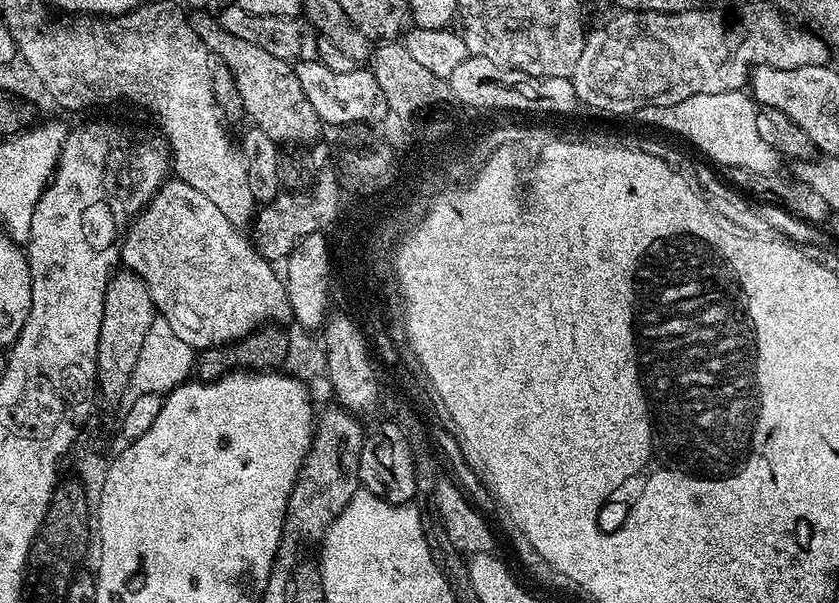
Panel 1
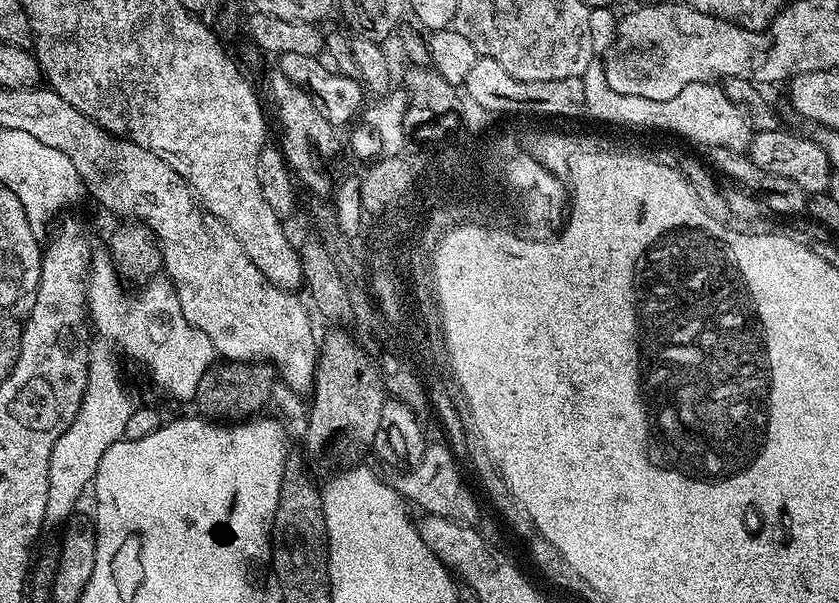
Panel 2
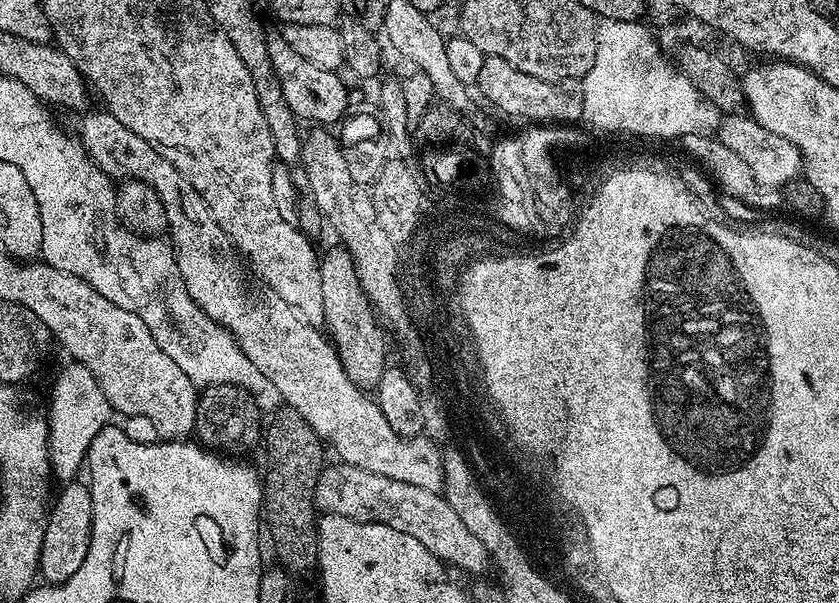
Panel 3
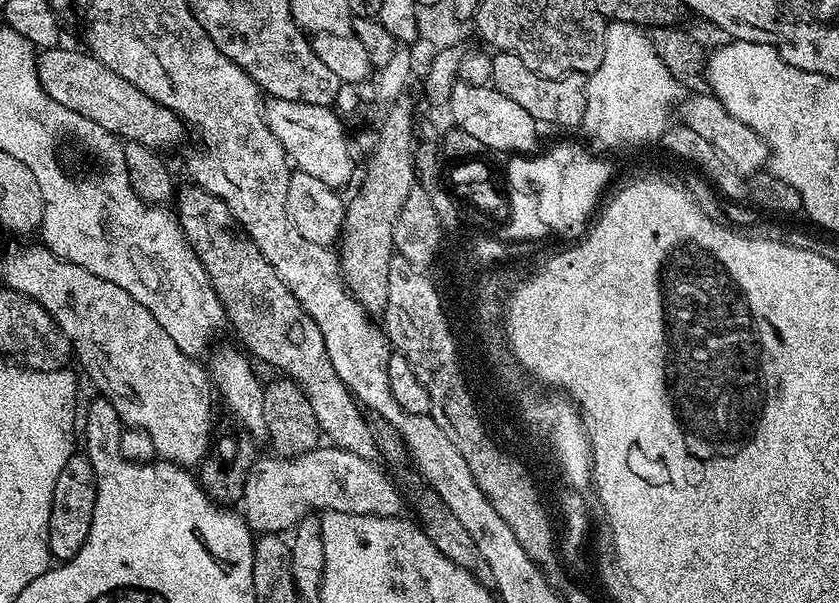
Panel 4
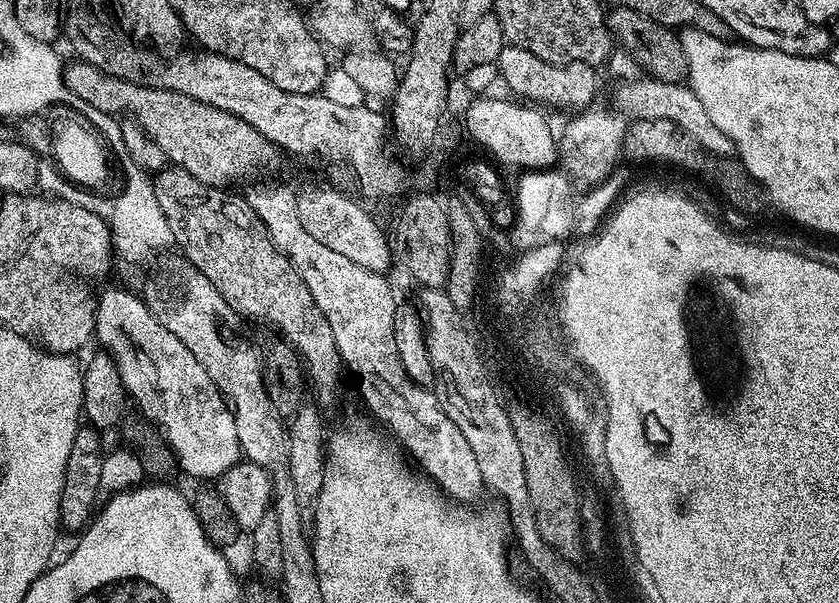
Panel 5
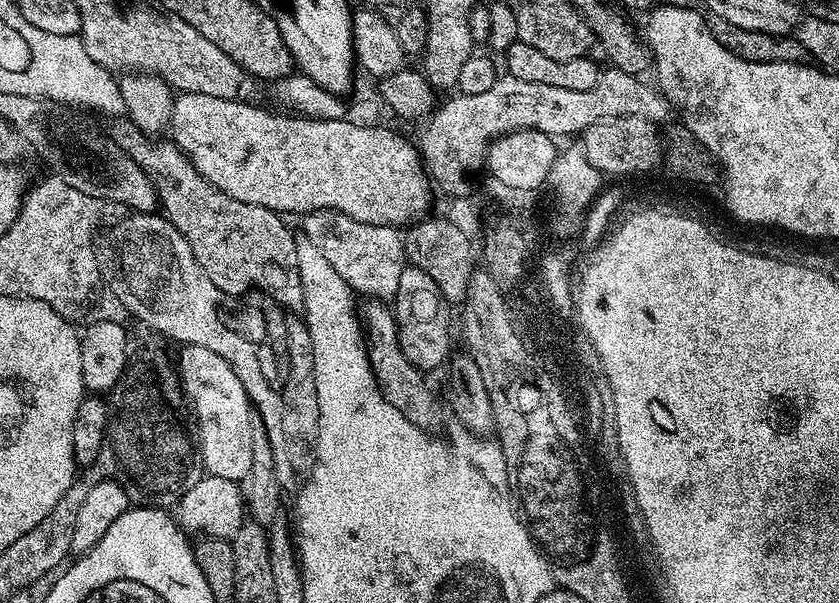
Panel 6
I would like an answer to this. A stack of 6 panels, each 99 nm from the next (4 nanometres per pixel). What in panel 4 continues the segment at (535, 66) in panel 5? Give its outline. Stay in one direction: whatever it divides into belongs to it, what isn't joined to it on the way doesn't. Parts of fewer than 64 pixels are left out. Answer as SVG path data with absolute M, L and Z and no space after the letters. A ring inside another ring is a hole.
M497 51L492 56L491 87L498 89L506 98L518 102L526 114L530 114L541 125L553 124L556 128L579 129L586 114L586 94L588 93L588 76L582 73L570 73L557 79L536 74L515 54Z

